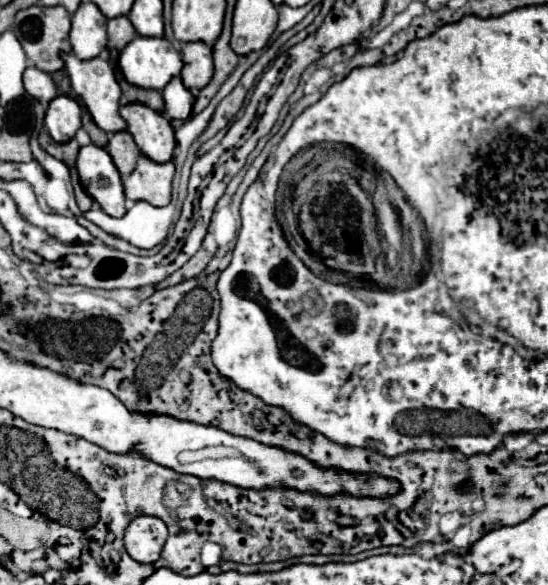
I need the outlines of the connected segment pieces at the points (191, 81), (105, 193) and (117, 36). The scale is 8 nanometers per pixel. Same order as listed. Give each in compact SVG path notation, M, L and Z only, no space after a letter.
M189 42L183 50L181 80L185 88L205 88L213 76L213 52L203 42Z
M95 144L83 146L77 156L77 170L85 192L99 202L103 212L113 218L121 218L127 212L123 184L107 150Z
M127 16L109 20L109 48L123 50L135 36L137 36L137 32Z

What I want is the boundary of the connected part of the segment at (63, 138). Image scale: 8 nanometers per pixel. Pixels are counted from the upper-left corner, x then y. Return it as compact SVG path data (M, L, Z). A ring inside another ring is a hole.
M65 94L57 96L49 104L45 128L55 142L69 142L81 128L81 106Z

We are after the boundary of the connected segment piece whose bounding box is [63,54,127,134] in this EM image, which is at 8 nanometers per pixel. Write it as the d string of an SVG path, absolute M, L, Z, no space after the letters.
M63 54L63 62L65 62L65 70L71 78L71 88L75 90L77 96L81 96L81 100L85 102L85 106L89 108L95 124L109 132L121 132L127 128L125 120L119 116L119 98L121 98L121 88L115 80L115 72L111 68L111 64L103 58L91 58L91 60L79 60L75 54Z

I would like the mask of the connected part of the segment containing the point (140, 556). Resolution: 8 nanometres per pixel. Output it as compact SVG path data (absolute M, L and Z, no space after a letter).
M137 516L125 532L125 548L129 556L141 564L159 560L167 540L167 526L155 516Z

